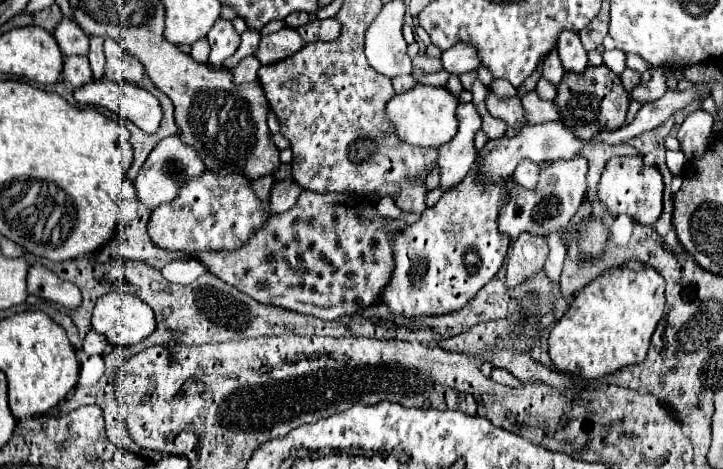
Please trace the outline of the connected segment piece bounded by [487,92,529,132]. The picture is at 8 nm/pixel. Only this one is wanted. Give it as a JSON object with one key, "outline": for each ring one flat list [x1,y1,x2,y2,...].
{"outline":[[489,92,487,96,487,110,493,118,499,118,507,124,507,128,513,128,513,130,521,130,523,126,529,124,527,120,527,114,525,114,525,108,521,104,521,100,515,96,515,98,509,98,509,100,501,100,497,96,493,96]]}

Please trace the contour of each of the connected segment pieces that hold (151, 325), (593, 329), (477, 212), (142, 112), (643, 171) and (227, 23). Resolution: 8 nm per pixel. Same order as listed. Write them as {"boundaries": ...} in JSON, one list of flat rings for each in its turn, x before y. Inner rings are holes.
{"boundaries":[[[107,294,93,310,93,330,115,346,131,346,151,336,157,328,153,310,131,294]],[[643,266,641,270,615,268,611,272,603,272,575,294,575,300,571,302,565,316,553,326,549,334,549,356,557,370,577,374,585,380,611,374,619,368,629,366,629,358,647,356,651,336,663,316,663,310,665,310,665,280,653,266]],[[471,170,465,180,445,192,433,208,427,208,413,226,405,226,403,232,395,230,391,234,391,252,395,266,391,282,379,294,379,302,385,304,393,316,413,320,419,316,453,314,465,308,469,300,473,300,477,292,499,272,509,250,509,240,505,240,501,232,497,232,497,200,501,200,501,188,505,188,505,182,497,184,497,188,489,188,489,192,473,188]],[[107,78,75,90,75,100,83,106,119,112,145,134,155,134,163,118,163,108,151,92,135,84,113,84,113,80]],[[619,156,605,164,597,186,597,198,607,214,631,216,641,226,653,226,663,210,663,180,655,166,647,166,641,156]],[[223,18,217,20,217,24,211,28,207,40,211,44,209,62,223,62,231,54,235,54,235,50,241,44,241,36,233,28,231,20,223,20]]]}

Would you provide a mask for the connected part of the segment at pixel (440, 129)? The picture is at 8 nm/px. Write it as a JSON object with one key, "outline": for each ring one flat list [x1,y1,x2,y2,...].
{"outline":[[417,84,411,92,395,94,387,102,385,114,393,126,395,136,401,142,405,142,409,146,439,150,441,146,449,144,449,140,453,140,457,134,457,118,455,118,457,104,459,104,459,100,453,94,449,94,445,88]]}

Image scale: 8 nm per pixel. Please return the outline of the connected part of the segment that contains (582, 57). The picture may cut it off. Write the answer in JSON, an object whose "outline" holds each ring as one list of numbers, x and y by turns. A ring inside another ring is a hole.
{"outline":[[561,32,561,38,557,40,557,52,563,62,563,68,567,72,583,72,589,64,587,50,583,48,579,36,575,32]]}

